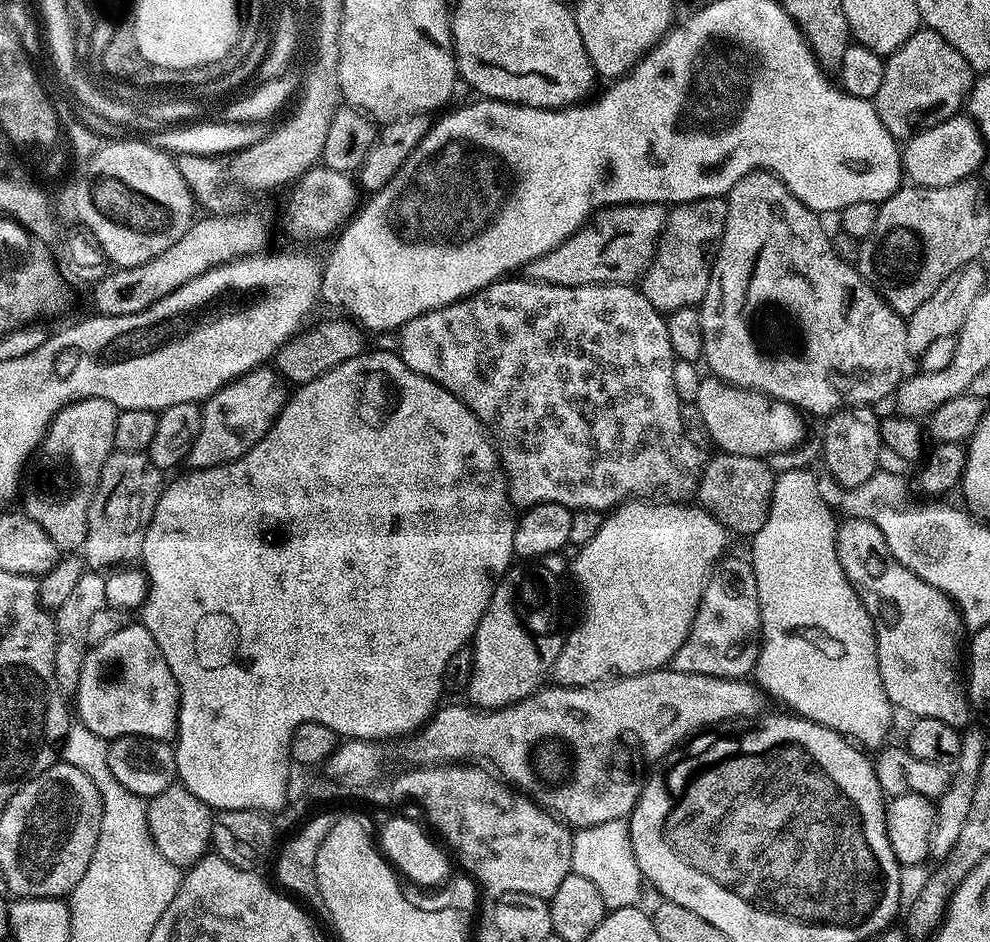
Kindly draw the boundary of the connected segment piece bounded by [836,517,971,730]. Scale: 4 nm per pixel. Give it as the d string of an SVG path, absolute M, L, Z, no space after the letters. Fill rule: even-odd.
M852 517L845 519L837 527L836 553L851 588L858 594L864 609L871 616L875 628L879 674L883 689L893 707L899 711L902 709L917 719L937 718L947 725L965 729L971 707L962 677L960 638L964 634L964 627L951 597L918 578L908 567L902 566L889 550L882 532L869 520Z

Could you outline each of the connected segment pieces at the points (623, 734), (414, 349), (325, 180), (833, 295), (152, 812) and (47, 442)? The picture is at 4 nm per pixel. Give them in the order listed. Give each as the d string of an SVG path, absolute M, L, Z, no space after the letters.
M668 666L637 676L622 676L603 686L548 687L541 687L539 692L505 708L481 710L475 706L463 708L460 704L445 703L432 713L419 732L401 743L404 745L400 752L416 766L487 762L511 787L523 792L569 829L579 830L631 816L646 773L681 741L726 720L761 715L766 701L765 693L751 679L682 674Z
M505 278L496 280L493 284L487 284L482 290L478 290L472 296L467 296L465 300L454 302L450 306L442 306L438 310L430 310L426 314L418 314L418 318L410 318L410 322L406 322L398 329L398 337L400 336L400 348L398 347L398 355L402 358L402 362L406 362L406 366L410 366L410 370L414 370L418 374L422 374L426 378L430 378L434 382L438 382L438 386L442 386L446 390L450 390L450 394L454 394L454 398L458 398L464 403L473 414L484 423L485 429L492 441L496 445L497 452L500 453L500 465L504 468L504 476L508 480L508 496L512 500L513 505L517 509L533 508L535 504L542 502L558 502L562 506L570 509L589 508L590 510L598 510L607 513L609 510L625 503L632 498L640 498L645 494L656 494L652 492L660 492L663 488L668 488L667 499L672 502L688 502L693 499L700 491L700 474L702 471L701 449L694 446L694 442L690 442L690 438L684 434L682 426L681 400L678 398L678 390L674 390L674 370L672 369L674 357L672 355L672 347L670 346L670 334L668 333L668 322L662 313L654 306L650 306L647 298L640 293L639 287L631 284L583 284L582 286L558 286L557 284L542 284L538 280L530 280L521 278L521 280L512 280L516 278Z
M323 166L306 170L291 185L290 191L292 193L289 194L288 201L284 204L284 228L296 240L322 240L328 235L331 237L358 207L357 181L349 173L330 170Z
M753 170L747 172L726 197L728 209L724 223L724 237L720 239L720 246L716 250L716 259L712 261L712 277L706 286L704 299L698 305L702 326L703 363L708 363L707 371L720 380L732 384L736 388L751 388L758 392L765 392L776 400L792 404L801 413L809 417L820 416L827 418L845 406L876 406L879 400L884 400L895 393L900 381L905 379L904 363L910 360L906 346L906 320L879 294L872 289L860 275L859 271L849 261L843 260L832 249L829 233L824 233L820 225L821 217L811 212L806 205L798 202L794 194L770 172Z
M177 782L171 784L162 794L151 797L147 806L150 838L154 846L158 846L166 862L187 870L206 855L212 843L214 810L206 802L202 802L202 798L194 798L190 790Z
M106 398L73 400L62 410L58 410L58 414L50 422L47 434L40 441L38 455L22 488L22 510L30 518L34 518L34 522L38 522L38 526L42 526L46 534L50 534L50 538L59 546L61 553L75 553L83 549L86 542L90 502L94 498L94 490L98 490L102 466L114 451L114 422L118 422L118 410L110 402L106 402Z

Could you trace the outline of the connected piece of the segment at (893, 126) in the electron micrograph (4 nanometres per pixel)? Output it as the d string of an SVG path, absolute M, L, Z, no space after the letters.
M921 27L885 59L882 84L874 99L876 113L892 136L907 138L957 115L965 107L973 79L972 67L950 42L931 28Z

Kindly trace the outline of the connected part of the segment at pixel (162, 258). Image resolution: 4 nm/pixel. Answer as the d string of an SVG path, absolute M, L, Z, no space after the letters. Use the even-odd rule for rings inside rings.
M236 210L231 214L208 214L205 217L205 220L197 219L191 224L186 230L186 234L182 234L182 238L178 238L178 242L174 242L174 246L170 246L170 250L162 250L162 254L158 254L158 258L150 258L150 262L142 262L142 266L113 267L106 274L106 278L102 278L97 284L91 285L91 311L98 316L138 314L149 308L154 302L166 298L166 294L178 290L178 286L182 286L190 278L196 278L198 274L202 274L219 264L225 264L243 256L255 256L257 252L265 251L269 247L268 224L254 212L239 212L239 210Z

